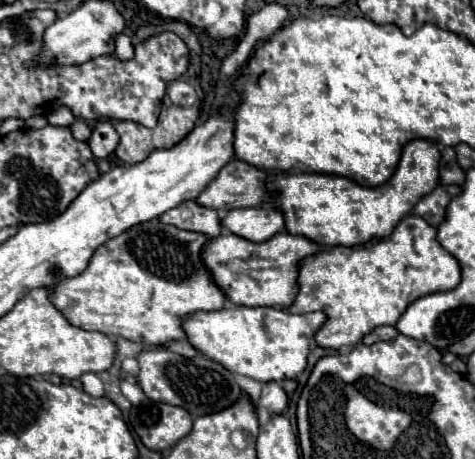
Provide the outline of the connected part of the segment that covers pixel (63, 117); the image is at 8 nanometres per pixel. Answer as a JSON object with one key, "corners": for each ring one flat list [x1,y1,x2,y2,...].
{"corners":[[59,108,59,110,51,112,51,114,47,116,47,120,49,120,49,124,53,124,53,126,71,126,71,124,75,122,75,116,73,116,73,112,71,112,69,108]]}

